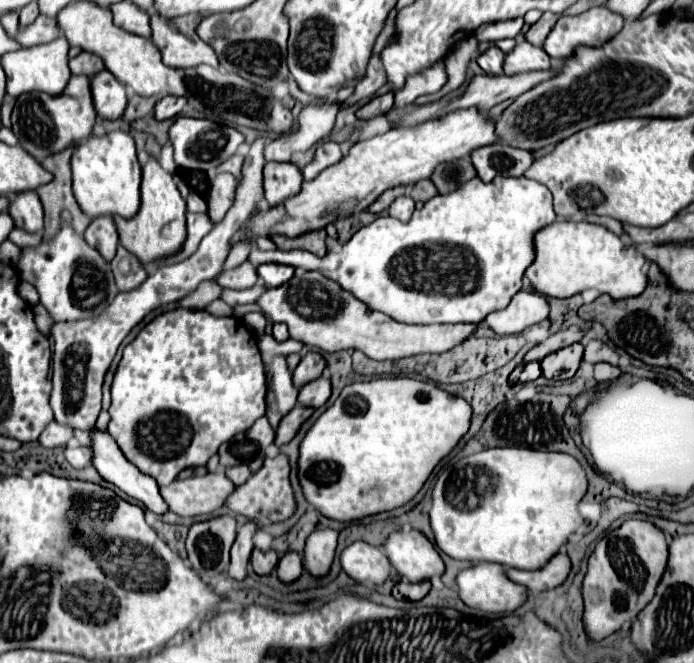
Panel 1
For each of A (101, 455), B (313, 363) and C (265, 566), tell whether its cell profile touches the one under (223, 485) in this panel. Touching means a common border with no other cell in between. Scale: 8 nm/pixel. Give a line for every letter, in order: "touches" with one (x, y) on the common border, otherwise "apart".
A: touches (164, 499)
B: apart
C: apart

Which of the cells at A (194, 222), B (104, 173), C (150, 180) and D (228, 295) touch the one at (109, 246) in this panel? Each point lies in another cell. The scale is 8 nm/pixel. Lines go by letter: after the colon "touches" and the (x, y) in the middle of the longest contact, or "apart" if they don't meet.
A: apart
B: touches (103, 215)
C: touches (116, 230)
D: apart

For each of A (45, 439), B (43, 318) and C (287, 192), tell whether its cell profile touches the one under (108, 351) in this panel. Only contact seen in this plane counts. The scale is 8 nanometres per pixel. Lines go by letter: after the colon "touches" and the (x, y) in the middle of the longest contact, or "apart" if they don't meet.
A: touches (63, 423)
B: touches (51, 329)
C: touches (262, 184)

